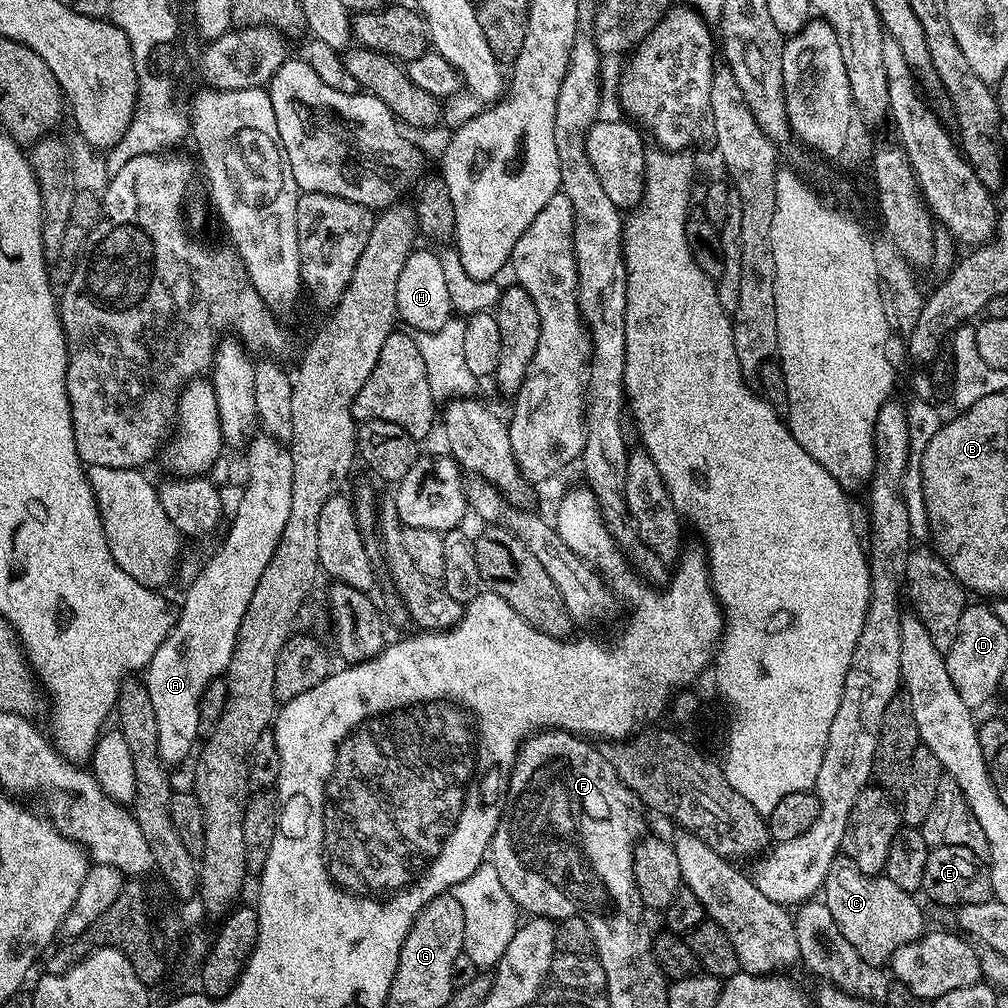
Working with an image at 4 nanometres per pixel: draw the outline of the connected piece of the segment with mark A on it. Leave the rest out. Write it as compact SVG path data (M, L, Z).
M256 434L251 437L247 452L248 485L236 504L236 517L228 528L228 537L209 558L208 565L193 578L184 605L178 608L176 624L166 642L158 646L146 669L148 677L142 680L157 718L158 750L168 766L182 763L197 747L200 700L209 684L228 671L246 606L254 598L254 586L258 586L262 570L270 566L282 530L286 530L286 518L290 518L291 451L272 436Z

